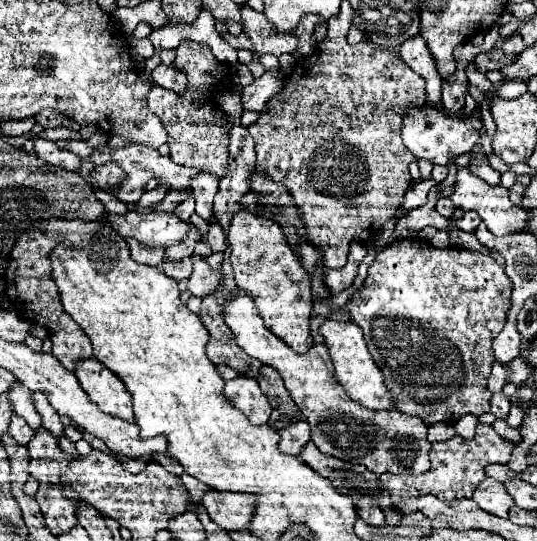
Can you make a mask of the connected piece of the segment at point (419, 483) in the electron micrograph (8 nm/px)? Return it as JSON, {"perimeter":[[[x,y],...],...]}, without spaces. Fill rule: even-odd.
{"perimeter":[[[479,423],[475,429],[475,437],[473,439],[463,439],[459,435],[435,443],[431,447],[431,469],[419,477],[413,479],[403,479],[403,475],[391,475],[391,473],[383,473],[379,475],[379,481],[389,489],[393,503],[397,505],[397,497],[421,497],[425,493],[431,493],[435,497],[439,497],[441,501],[447,501],[449,505],[457,499],[469,499],[473,495],[473,491],[477,489],[477,485],[485,479],[485,467],[491,463],[509,463],[511,451],[513,451],[513,443],[507,439],[501,439],[491,425],[483,425]]]}

